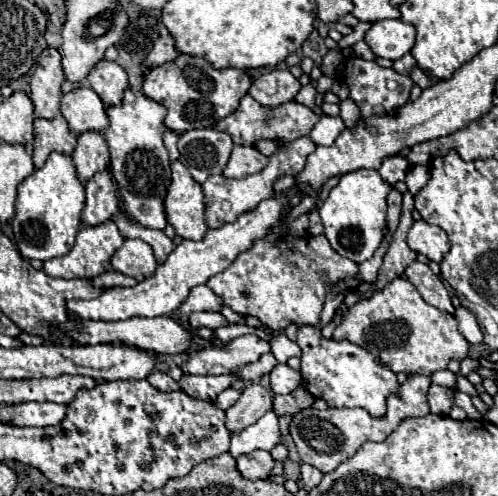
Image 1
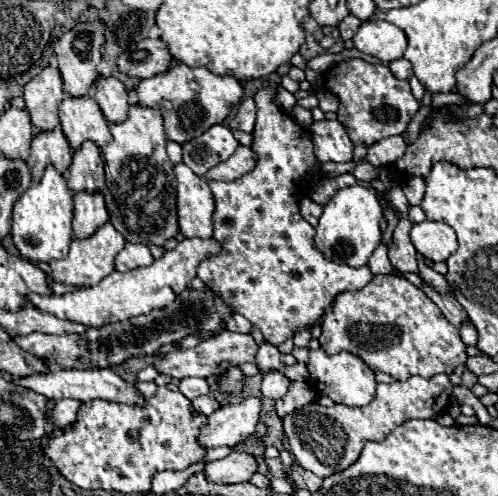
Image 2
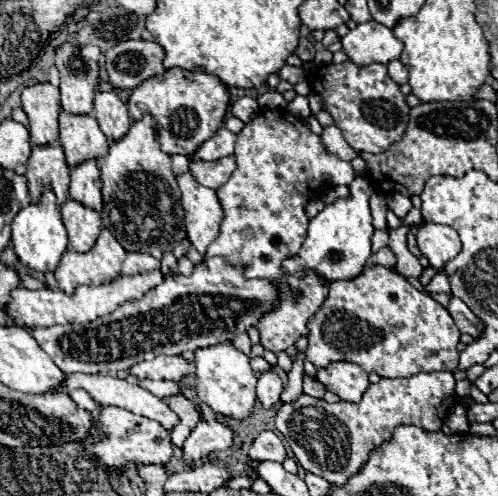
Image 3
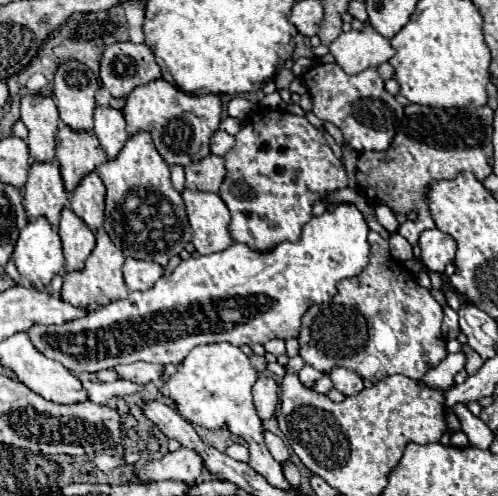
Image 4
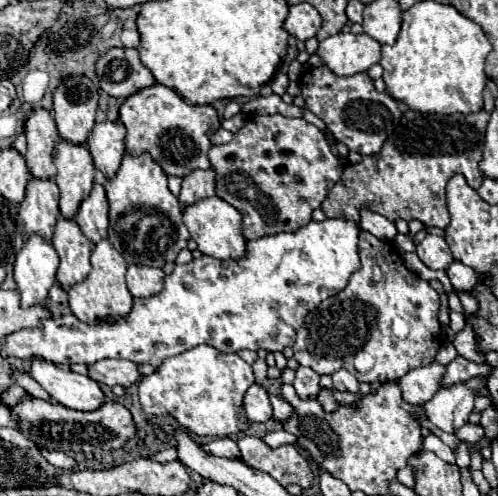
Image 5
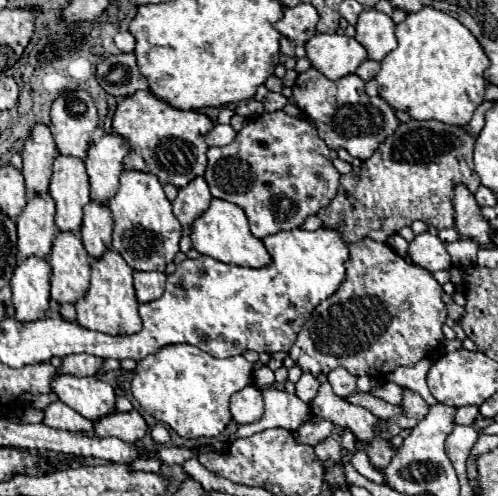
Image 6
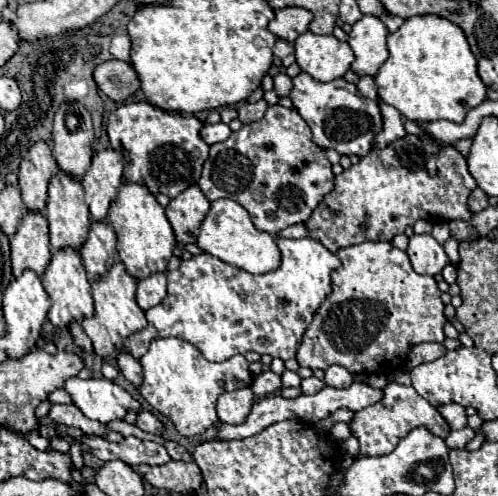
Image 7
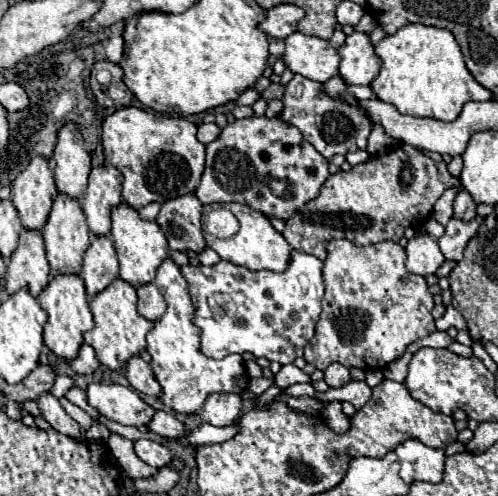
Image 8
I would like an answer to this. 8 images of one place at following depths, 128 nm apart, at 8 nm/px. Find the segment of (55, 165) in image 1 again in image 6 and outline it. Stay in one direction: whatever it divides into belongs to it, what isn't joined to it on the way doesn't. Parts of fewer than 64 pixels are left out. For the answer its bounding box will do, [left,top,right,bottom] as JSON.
[12,256,52,322]

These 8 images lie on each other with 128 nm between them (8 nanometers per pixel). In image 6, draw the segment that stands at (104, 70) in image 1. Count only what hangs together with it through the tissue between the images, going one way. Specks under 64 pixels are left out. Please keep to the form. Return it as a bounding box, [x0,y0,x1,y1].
[86,134,128,202]

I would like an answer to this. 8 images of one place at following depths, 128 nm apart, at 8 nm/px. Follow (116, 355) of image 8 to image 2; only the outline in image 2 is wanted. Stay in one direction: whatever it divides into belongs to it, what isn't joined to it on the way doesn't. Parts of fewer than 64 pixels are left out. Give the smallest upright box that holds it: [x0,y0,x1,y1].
[52,222,124,286]

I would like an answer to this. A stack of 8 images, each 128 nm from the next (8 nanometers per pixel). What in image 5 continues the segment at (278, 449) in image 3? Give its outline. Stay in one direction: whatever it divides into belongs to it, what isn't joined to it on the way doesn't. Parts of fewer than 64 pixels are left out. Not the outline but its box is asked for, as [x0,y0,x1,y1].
[202,430,296,458]

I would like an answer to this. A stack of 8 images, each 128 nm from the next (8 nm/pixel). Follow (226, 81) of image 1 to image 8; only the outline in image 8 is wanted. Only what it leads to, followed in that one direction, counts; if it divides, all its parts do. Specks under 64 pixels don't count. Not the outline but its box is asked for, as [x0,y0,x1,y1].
[102,106,206,208]

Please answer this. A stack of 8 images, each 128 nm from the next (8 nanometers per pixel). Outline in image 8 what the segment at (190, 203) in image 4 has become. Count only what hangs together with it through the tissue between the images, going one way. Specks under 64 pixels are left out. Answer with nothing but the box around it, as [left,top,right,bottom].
[202,202,292,272]

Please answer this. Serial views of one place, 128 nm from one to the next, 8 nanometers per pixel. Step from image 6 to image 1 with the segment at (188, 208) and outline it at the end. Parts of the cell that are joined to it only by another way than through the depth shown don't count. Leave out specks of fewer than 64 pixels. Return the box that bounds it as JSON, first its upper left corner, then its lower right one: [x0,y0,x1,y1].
[222,146,268,178]

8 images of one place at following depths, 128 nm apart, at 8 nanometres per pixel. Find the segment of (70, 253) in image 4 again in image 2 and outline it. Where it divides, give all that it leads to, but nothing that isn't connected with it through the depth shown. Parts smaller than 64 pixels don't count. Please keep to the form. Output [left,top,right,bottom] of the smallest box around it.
[72,192,108,238]

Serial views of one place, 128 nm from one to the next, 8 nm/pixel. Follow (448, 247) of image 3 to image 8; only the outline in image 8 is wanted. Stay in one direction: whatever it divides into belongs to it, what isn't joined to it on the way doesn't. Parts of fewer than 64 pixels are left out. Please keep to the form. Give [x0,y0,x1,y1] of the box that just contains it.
[406,236,444,276]

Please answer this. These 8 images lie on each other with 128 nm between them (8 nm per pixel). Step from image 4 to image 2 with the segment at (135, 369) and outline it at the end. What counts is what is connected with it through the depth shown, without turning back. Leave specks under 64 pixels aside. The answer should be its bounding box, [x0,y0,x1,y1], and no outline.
[154,332,258,380]

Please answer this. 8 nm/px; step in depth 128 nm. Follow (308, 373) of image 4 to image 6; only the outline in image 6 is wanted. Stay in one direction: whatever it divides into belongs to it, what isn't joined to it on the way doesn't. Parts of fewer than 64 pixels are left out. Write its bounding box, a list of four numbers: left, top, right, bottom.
[296,372,320,404]

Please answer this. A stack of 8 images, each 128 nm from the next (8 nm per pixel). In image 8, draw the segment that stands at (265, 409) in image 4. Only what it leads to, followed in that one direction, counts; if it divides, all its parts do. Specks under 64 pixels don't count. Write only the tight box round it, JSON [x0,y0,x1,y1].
[200,394,242,426]

